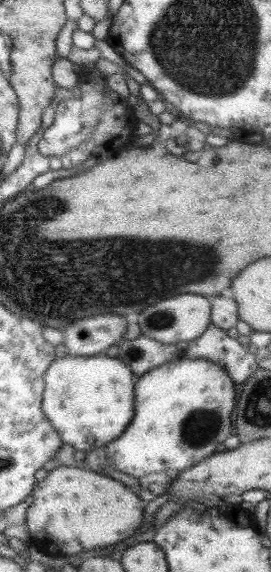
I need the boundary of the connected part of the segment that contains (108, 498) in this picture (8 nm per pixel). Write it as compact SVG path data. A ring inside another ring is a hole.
M62 466L47 472L46 476L37 481L32 490L32 502L26 509L24 527L26 527L29 543L50 556L76 555L90 548L102 548L114 542L120 542L134 534L134 530L144 520L144 508L138 494L126 490L124 484L112 480L108 476L100 476L90 472L90 469L80 469L74 466Z

